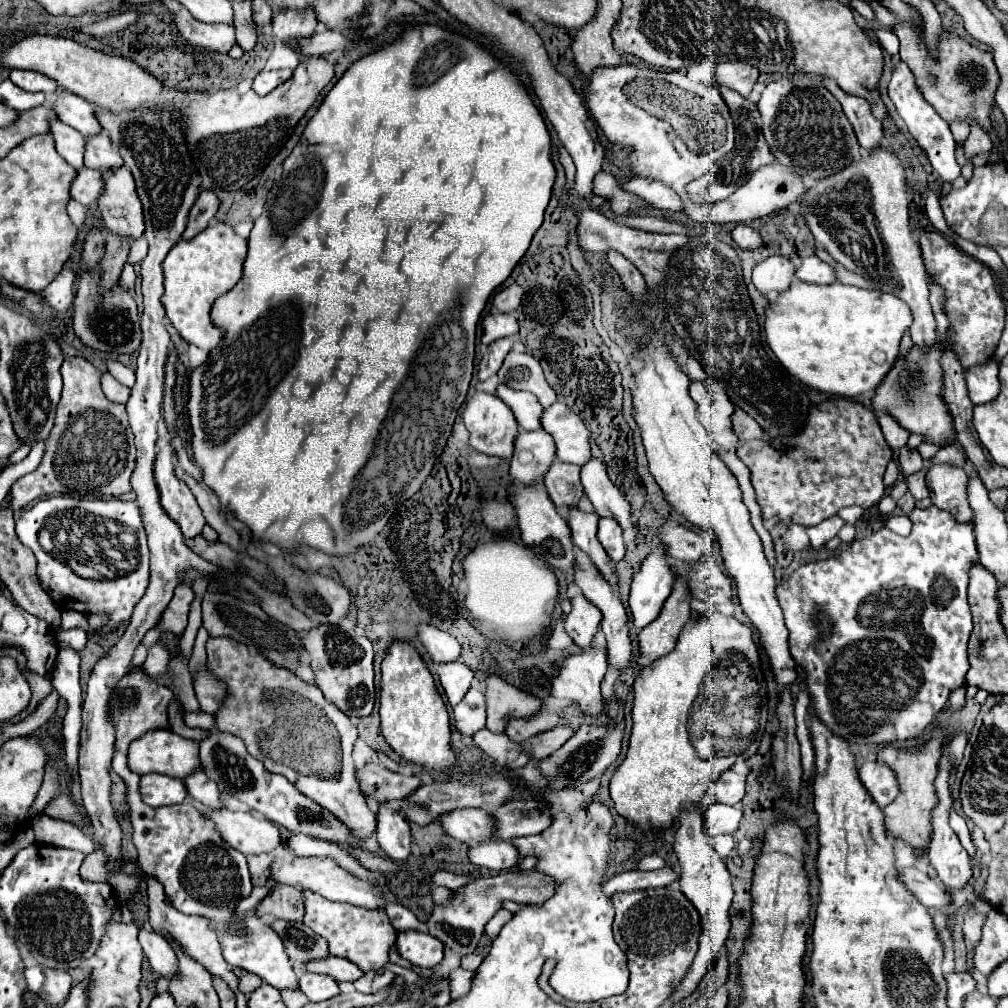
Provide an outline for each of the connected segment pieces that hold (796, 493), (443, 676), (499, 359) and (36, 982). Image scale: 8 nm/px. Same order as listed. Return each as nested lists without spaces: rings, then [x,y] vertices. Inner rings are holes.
[[[827,398],[809,406],[809,418],[801,432],[769,438],[779,442],[785,450],[763,440],[749,440],[737,450],[741,462],[751,470],[751,484],[763,520],[775,516],[781,524],[809,528],[835,516],[837,510],[845,506],[869,510],[883,498],[885,486],[881,478],[893,452],[887,446],[871,408],[849,398]]]
[[[459,660],[451,664],[439,664],[437,676],[451,706],[457,706],[463,700],[463,696],[467,694],[473,682],[473,672]]]
[[[501,338],[501,340],[497,340],[497,342],[487,346],[487,352],[483,354],[483,358],[479,362],[479,370],[477,370],[477,378],[481,382],[491,378],[491,376],[495,376],[499,372],[499,368],[503,364],[507,352],[511,350],[511,346],[513,346],[511,338]]]
[[[29,966],[29,970],[25,972],[27,976],[27,984],[29,984],[29,990],[35,994],[35,996],[41,996],[43,992],[43,984],[45,984],[45,972],[41,966]]]

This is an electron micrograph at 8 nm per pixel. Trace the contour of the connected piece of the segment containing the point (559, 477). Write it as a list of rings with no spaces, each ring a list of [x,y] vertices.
[[[553,460],[549,472],[545,474],[545,486],[549,492],[549,498],[557,508],[569,508],[577,506],[583,486],[579,482],[579,466]]]

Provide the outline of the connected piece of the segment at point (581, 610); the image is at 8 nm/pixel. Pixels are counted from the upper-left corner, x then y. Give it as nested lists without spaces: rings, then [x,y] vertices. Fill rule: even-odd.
[[[581,594],[571,598],[571,604],[573,604],[573,610],[565,620],[565,632],[573,638],[573,642],[579,648],[589,648],[595,636],[595,630],[601,622],[601,612]]]

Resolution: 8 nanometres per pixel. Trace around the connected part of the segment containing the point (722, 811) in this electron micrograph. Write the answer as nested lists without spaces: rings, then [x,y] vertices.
[[[715,802],[705,812],[705,832],[707,836],[717,834],[733,834],[739,828],[743,810],[739,806],[727,806],[721,802]]]

